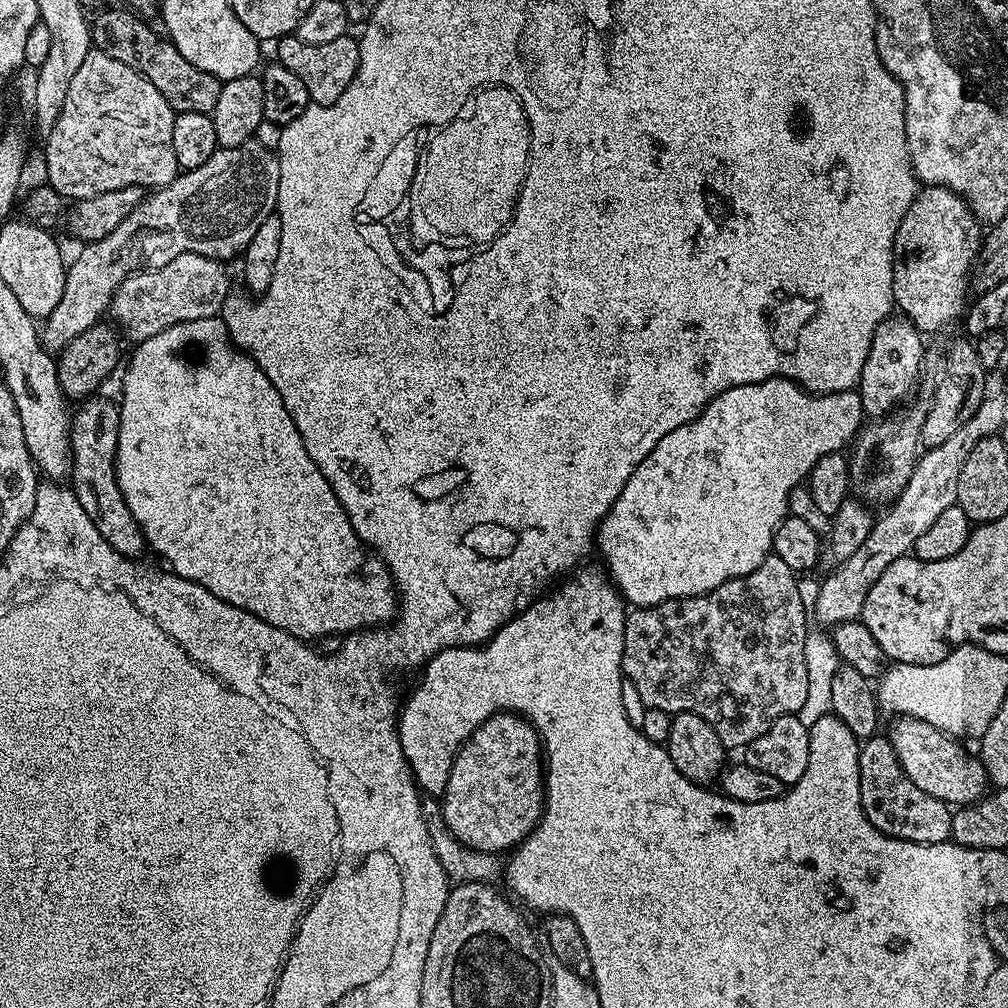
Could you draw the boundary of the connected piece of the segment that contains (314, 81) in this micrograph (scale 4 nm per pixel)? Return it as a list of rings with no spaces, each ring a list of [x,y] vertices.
[[[293,34],[280,37],[275,41],[274,48],[276,48],[275,59],[305,84],[308,99],[313,104],[338,102],[346,86],[350,86],[350,82],[355,78],[360,65],[360,42],[351,35],[334,38],[334,42],[311,44],[302,42]]]

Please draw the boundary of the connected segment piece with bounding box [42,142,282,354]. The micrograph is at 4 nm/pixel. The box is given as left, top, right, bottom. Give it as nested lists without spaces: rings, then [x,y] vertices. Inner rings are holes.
[[[249,142],[242,146],[234,146],[233,148],[217,147],[214,154],[210,154],[210,158],[206,158],[206,162],[202,166],[198,166],[189,172],[181,171],[170,183],[164,188],[158,188],[149,191],[145,195],[144,200],[130,214],[126,216],[125,221],[121,222],[114,230],[110,230],[110,234],[106,234],[106,238],[101,240],[93,240],[85,243],[84,248],[76,256],[76,261],[67,265],[64,273],[64,289],[62,290],[62,298],[58,301],[58,306],[54,306],[54,310],[46,317],[42,324],[42,343],[49,352],[56,354],[60,349],[65,348],[70,342],[74,342],[74,338],[78,338],[78,334],[82,334],[82,330],[90,330],[90,326],[101,323],[100,316],[109,311],[112,296],[118,290],[118,286],[128,276],[133,276],[136,272],[143,272],[145,268],[157,268],[158,266],[166,266],[166,262],[174,262],[174,258],[178,258],[178,254],[183,252],[193,252],[194,254],[202,254],[209,256],[221,262],[228,262],[231,256],[239,257],[245,251],[250,242],[250,238],[254,238],[254,234],[258,231],[258,226],[262,226],[262,222],[266,222],[266,218],[273,215],[277,211],[276,199],[282,196],[280,186],[280,158],[273,149],[262,146],[255,142]]]

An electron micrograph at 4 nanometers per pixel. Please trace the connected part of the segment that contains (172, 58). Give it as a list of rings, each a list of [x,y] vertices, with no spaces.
[[[123,6],[106,8],[97,11],[90,20],[92,25],[93,49],[102,54],[110,54],[110,58],[114,58],[118,62],[130,66],[135,72],[145,76],[154,86],[154,90],[158,90],[158,94],[162,94],[162,98],[166,98],[166,102],[172,108],[173,112],[177,114],[182,112],[207,112],[211,114],[214,106],[218,103],[218,94],[220,93],[222,82],[218,78],[214,78],[214,74],[206,74],[206,70],[198,70],[198,66],[190,66],[190,62],[186,62],[186,58],[182,58],[182,54],[178,54],[178,50],[172,44],[171,40],[165,38],[159,31],[156,33],[144,21],[147,19],[141,18],[137,13]]]

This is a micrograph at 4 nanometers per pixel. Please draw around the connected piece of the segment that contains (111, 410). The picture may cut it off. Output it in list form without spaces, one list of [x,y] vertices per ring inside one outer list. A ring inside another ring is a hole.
[[[93,394],[77,408],[80,409],[77,412],[75,409],[71,413],[68,429],[72,447],[72,470],[70,473],[72,493],[78,498],[82,510],[86,510],[86,514],[90,514],[90,522],[94,522],[94,526],[98,526],[98,534],[102,534],[102,538],[106,538],[106,542],[110,542],[110,546],[114,546],[114,550],[118,550],[118,554],[133,558],[139,557],[141,555],[139,552],[145,551],[146,548],[144,535],[138,522],[134,522],[134,514],[130,514],[130,506],[126,506],[126,502],[122,498],[122,490],[118,486],[116,477],[116,451],[118,450],[118,426],[120,425],[120,409],[117,401],[115,399],[103,400],[100,394]]]

